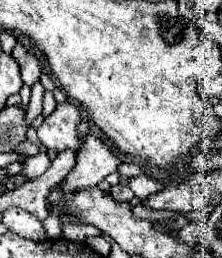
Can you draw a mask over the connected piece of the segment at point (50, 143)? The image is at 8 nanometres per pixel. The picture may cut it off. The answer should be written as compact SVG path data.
M71 102L57 104L55 112L47 116L43 124L37 128L37 136L41 144L45 144L49 150L55 150L57 154L63 150L79 152L85 140L85 136L77 132L79 122L81 122L81 112L75 104Z

